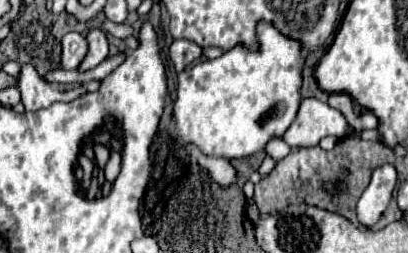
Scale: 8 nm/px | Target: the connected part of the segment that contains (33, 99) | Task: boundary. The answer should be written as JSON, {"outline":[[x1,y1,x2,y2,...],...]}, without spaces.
{"outline":[[25,64,21,68,21,76,19,76,17,86,21,90,21,102,23,102,25,110,49,108,53,102,69,102,69,100,75,100,77,96,85,94,83,86,77,86,73,90,65,90,65,92,55,90,53,84,43,80,31,64]]}

